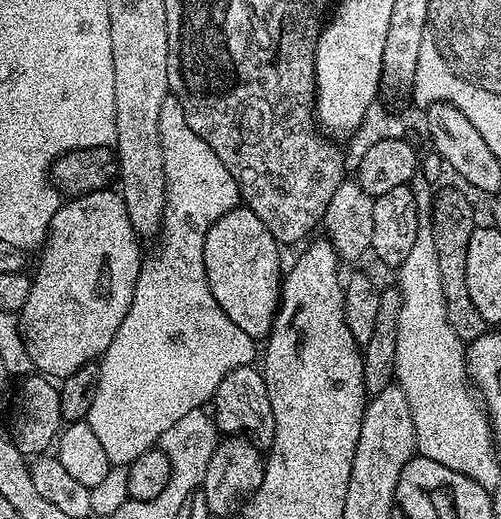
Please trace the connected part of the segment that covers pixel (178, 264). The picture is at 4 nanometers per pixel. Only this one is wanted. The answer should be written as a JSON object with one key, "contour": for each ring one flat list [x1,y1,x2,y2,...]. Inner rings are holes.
{"contour":[[171,97,162,101,160,140,166,169,166,209,162,234,158,239,160,248,153,259,145,258,140,264,130,309,126,317,122,317,122,325,118,325,114,341,110,341,106,353,99,360,98,393,94,393,94,405,90,405,87,418,112,465,133,463,142,453,153,450,166,429,191,410,203,408,204,402,215,396,226,373,249,366,252,358,258,355,257,340,244,335,214,299,203,264,203,241,207,231,241,202,238,185,214,149,210,149,210,145,206,145,194,129,190,129,182,113,182,105]]}

